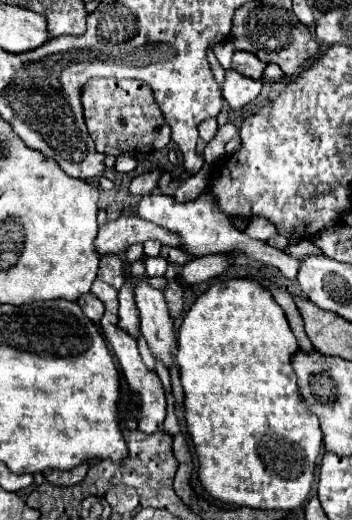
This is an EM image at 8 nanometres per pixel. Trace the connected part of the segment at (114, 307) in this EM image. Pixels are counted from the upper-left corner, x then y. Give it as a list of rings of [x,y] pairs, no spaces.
[[[94,280],[92,292],[104,302],[106,312],[104,312],[104,316],[102,316],[102,320],[100,320],[100,328],[102,328],[104,336],[106,336],[106,340],[110,342],[110,346],[112,346],[112,350],[114,350],[114,356],[118,358],[118,362],[120,362],[120,366],[122,366],[122,370],[124,370],[128,388],[130,388],[132,392],[140,394],[142,408],[140,408],[140,412],[138,412],[138,430],[142,430],[142,432],[146,432],[146,434],[160,432],[160,430],[162,430],[162,422],[164,422],[164,418],[166,418],[166,396],[164,396],[162,382],[160,382],[160,378],[158,378],[154,372],[150,372],[150,370],[144,366],[144,362],[142,362],[142,358],[140,358],[140,354],[138,354],[136,340],[134,340],[128,332],[124,332],[124,330],[118,328],[118,292],[116,292],[114,288],[110,288],[108,284],[104,284],[102,280]]]

